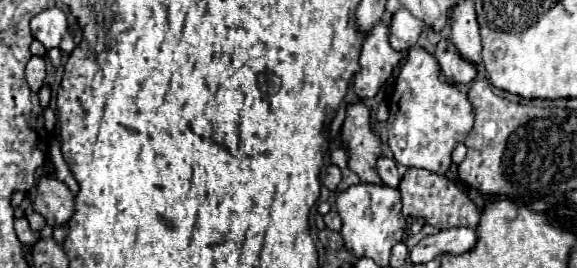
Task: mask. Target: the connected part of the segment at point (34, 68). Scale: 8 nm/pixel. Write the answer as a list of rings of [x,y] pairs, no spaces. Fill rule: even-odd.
[[[32,57],[26,65],[26,81],[32,91],[38,93],[38,89],[44,85],[46,77],[46,59],[44,57]]]

